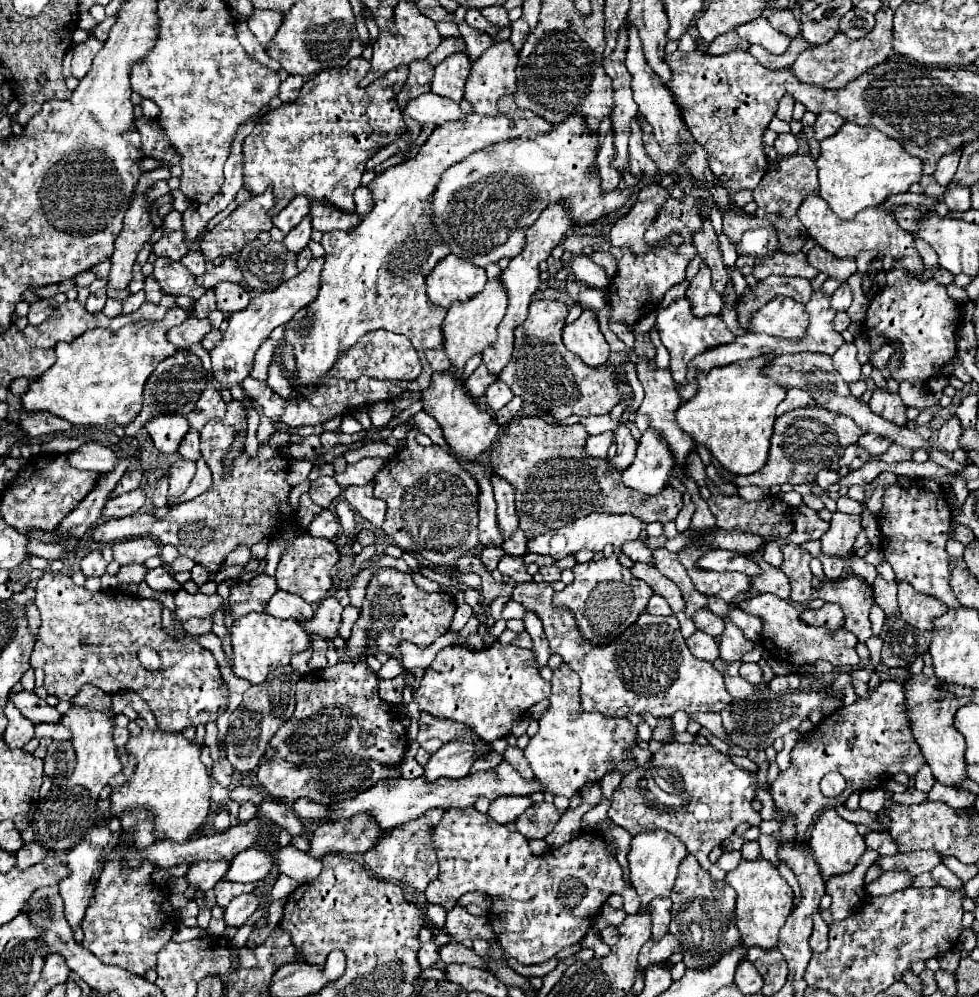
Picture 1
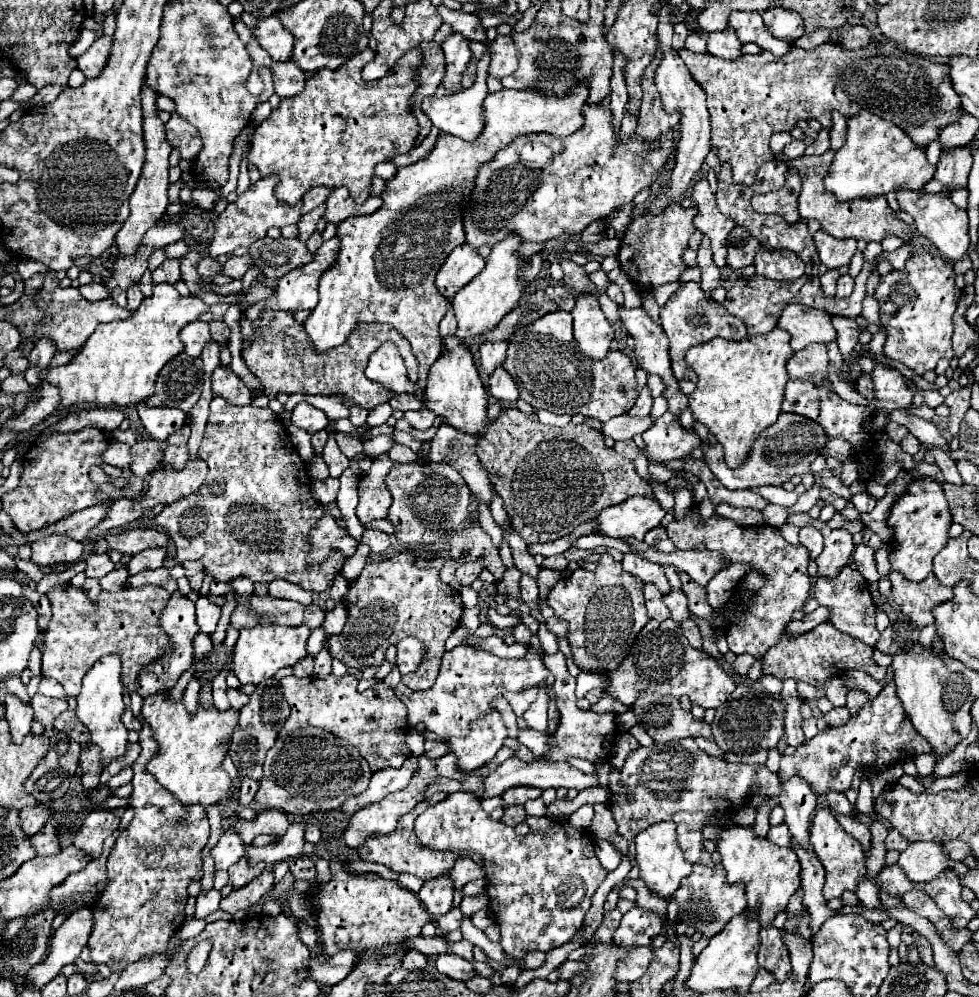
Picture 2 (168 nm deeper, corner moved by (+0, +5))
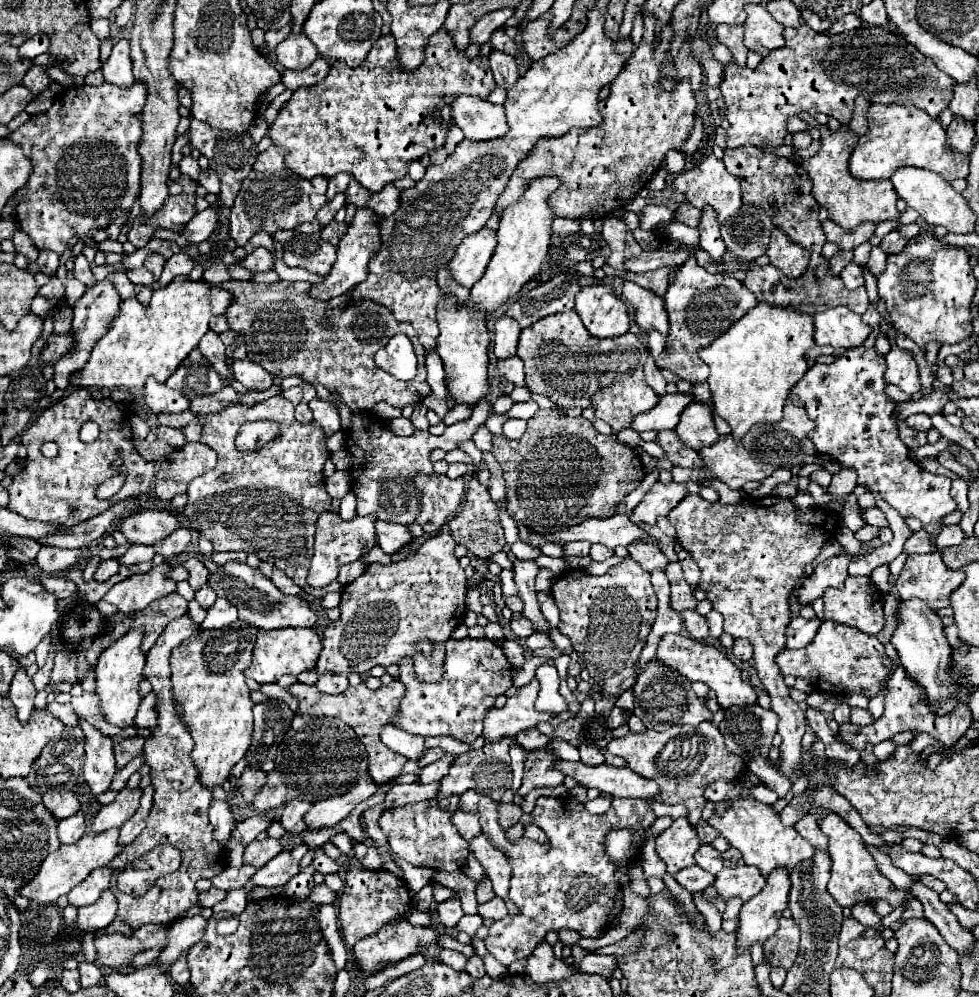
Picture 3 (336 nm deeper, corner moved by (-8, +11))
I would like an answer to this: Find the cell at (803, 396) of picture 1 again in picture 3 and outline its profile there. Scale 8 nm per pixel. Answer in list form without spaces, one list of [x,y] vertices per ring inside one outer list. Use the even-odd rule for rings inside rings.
[[[854,348],[838,356],[832,364],[814,364],[804,378],[792,388],[792,394],[806,404],[808,416],[816,422],[814,432],[810,432],[810,442],[814,444],[818,454],[826,454],[836,460],[842,468],[854,468],[858,478],[856,482],[864,486],[868,492],[880,494],[892,508],[896,508],[904,518],[914,516],[922,522],[924,530],[936,540],[940,532],[940,518],[954,510],[954,500],[950,496],[952,480],[948,476],[936,476],[926,472],[918,462],[910,462],[910,450],[898,438],[898,428],[894,408],[896,402],[886,394],[884,370],[886,360],[876,352],[876,348]]]

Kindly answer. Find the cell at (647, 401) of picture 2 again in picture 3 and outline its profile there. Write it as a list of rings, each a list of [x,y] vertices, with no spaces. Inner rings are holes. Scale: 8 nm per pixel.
[[[648,358],[646,360],[646,364],[644,364],[644,372],[646,372],[646,382],[660,394],[660,396],[664,396],[666,394],[666,380],[664,380],[664,376],[660,374],[660,370],[656,368],[656,364],[654,364],[654,358]]]

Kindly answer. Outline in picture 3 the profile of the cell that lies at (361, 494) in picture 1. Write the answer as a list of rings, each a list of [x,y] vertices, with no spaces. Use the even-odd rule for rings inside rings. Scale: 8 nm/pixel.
[[[486,396],[476,404],[474,414],[470,420],[464,420],[452,424],[445,429],[442,436],[432,436],[430,432],[416,430],[412,436],[396,436],[388,428],[384,420],[372,420],[376,418],[370,412],[356,410],[350,416],[346,432],[345,449],[354,457],[351,472],[351,491],[354,492],[358,506],[356,512],[358,516],[370,516],[376,514],[384,522],[398,522],[398,524],[414,524],[418,518],[418,490],[414,488],[412,480],[414,476],[422,474],[432,474],[432,462],[430,462],[430,452],[432,448],[440,450],[454,450],[460,440],[470,440],[470,436],[476,432],[478,426],[482,426],[490,416],[490,402]]]

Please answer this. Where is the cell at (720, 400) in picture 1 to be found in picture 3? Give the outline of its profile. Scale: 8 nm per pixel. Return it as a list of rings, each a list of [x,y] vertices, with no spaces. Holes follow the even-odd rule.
[[[758,302],[726,334],[722,334],[708,348],[702,348],[698,352],[698,356],[710,368],[708,386],[712,392],[714,410],[720,418],[724,418],[730,424],[732,436],[736,440],[740,440],[754,424],[776,424],[778,420],[782,420],[782,408],[790,388],[798,380],[802,380],[802,376],[810,368],[806,360],[806,352],[812,346],[814,346],[814,318],[810,314],[804,314],[790,306],[784,308],[784,306],[770,306],[766,302]]]

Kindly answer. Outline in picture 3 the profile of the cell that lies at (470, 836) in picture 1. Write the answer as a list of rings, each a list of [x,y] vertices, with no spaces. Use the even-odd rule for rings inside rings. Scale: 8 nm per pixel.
[[[470,790],[460,796],[460,808],[480,814],[486,838],[498,844],[512,866],[510,900],[520,908],[520,916],[496,920],[484,938],[488,952],[502,964],[528,958],[544,940],[548,930],[572,928],[582,938],[600,938],[622,912],[622,890],[618,880],[614,880],[618,866],[604,850],[606,832],[612,832],[614,828],[634,831],[630,862],[635,862],[646,843],[645,831],[656,820],[652,806],[642,799],[614,797],[606,814],[594,816],[586,812],[584,804],[578,800],[538,798],[532,810],[532,822],[544,830],[548,844],[530,842],[526,838],[520,838],[516,844],[508,844],[506,832],[498,824],[496,804],[492,804],[492,798]]]

